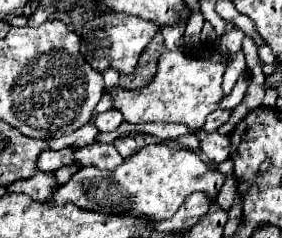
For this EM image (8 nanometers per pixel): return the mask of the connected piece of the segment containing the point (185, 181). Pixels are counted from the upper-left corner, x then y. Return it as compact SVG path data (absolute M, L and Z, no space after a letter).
M157 142L141 148L121 166L117 166L117 170L97 170L95 166L81 168L63 186L57 188L51 200L59 206L71 202L85 210L99 210L105 214L131 214L143 216L149 222L159 222L171 218L191 192L205 192L211 200L215 200L223 180L225 176L209 164L201 162L201 156L193 150Z

